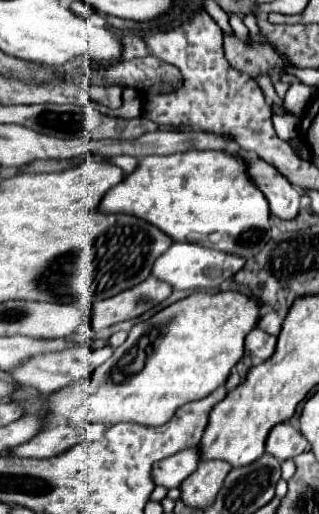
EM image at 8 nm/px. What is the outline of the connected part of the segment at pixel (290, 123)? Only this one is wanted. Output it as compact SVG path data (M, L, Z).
M283 114L283 116L273 116L273 124L275 124L275 132L281 140L293 140L300 136L300 118L292 114Z

